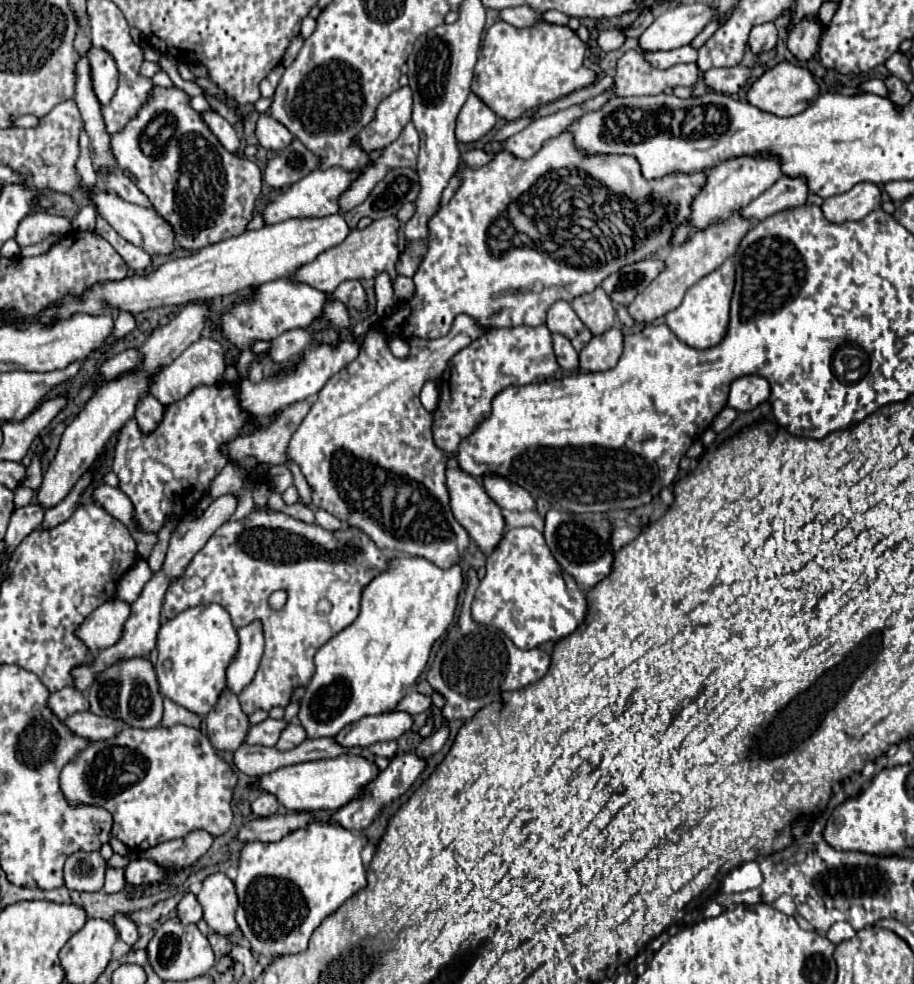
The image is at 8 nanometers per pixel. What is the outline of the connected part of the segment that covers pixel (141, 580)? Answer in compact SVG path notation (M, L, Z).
M142 558L136 560L134 562L134 568L130 568L130 572L126 572L126 576L122 576L122 580L118 582L116 596L120 600L126 600L128 604L132 604L140 596L144 584L150 578L152 578L152 570L148 568L148 562L142 560Z

